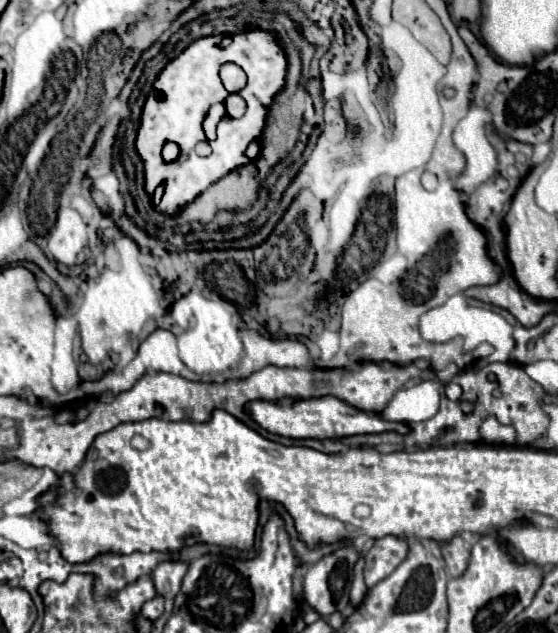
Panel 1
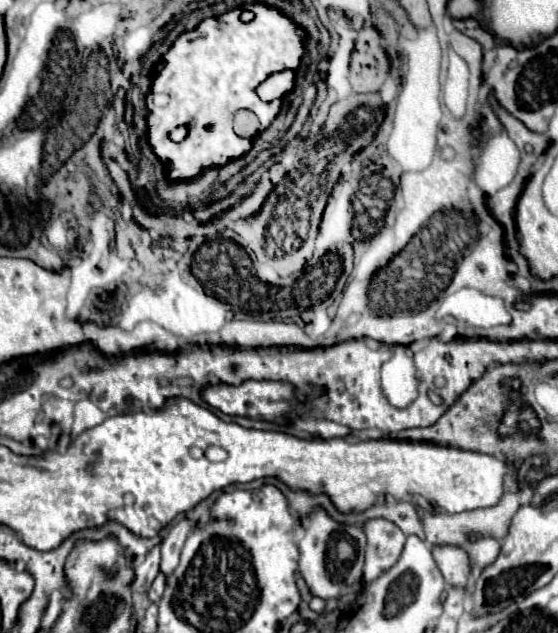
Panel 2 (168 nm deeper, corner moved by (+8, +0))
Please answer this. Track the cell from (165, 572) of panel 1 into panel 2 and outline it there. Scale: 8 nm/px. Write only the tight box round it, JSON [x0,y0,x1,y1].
[160,518,192,576]

